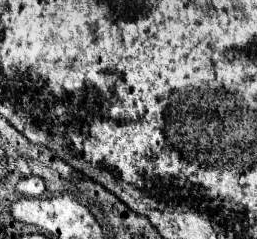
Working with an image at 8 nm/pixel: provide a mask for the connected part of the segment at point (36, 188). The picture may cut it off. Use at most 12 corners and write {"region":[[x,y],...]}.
{"region":[[39,176],[21,178],[17,192],[21,196],[41,196],[45,182]]}

